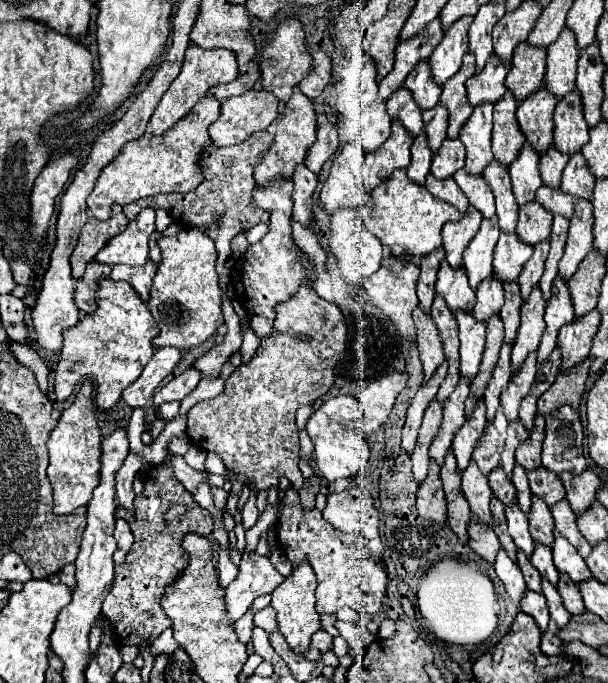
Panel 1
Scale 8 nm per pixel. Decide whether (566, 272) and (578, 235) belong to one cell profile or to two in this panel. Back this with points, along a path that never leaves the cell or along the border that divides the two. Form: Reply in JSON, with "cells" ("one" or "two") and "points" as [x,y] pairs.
{"cells":"one","points":[[580,250]]}

